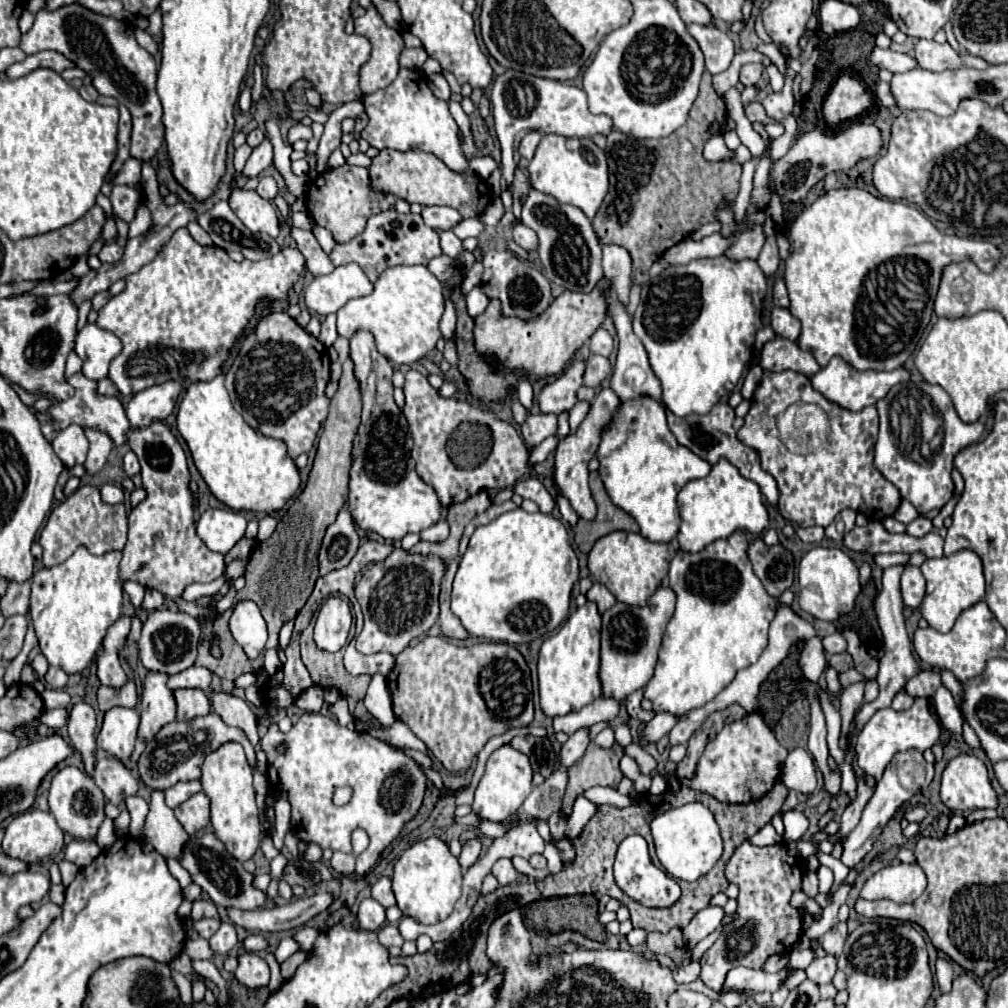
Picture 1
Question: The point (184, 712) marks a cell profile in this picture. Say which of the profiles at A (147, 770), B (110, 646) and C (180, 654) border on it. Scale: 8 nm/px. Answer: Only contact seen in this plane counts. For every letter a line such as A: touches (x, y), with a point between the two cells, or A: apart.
A: touches (193, 717)
B: apart
C: apart

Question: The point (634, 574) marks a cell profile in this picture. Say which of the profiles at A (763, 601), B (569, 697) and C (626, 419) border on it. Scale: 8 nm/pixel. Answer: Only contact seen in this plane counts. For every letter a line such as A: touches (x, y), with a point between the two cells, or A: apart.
A: touches (668, 566)
B: apart
C: touches (653, 541)

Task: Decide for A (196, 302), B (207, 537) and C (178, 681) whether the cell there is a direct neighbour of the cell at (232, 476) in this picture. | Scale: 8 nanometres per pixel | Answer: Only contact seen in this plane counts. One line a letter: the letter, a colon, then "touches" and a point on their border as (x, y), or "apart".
A: touches (207, 381)
B: touches (233, 509)
C: apart

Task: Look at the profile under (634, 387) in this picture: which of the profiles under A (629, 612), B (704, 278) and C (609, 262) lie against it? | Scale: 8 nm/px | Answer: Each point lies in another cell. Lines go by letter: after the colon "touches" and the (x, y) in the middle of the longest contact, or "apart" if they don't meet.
A: apart
B: touches (647, 357)
C: touches (617, 298)

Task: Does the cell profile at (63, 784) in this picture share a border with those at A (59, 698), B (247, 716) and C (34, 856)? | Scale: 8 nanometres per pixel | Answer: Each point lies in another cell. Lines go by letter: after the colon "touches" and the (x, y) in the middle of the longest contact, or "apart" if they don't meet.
A: apart
B: apart
C: touches (56, 821)

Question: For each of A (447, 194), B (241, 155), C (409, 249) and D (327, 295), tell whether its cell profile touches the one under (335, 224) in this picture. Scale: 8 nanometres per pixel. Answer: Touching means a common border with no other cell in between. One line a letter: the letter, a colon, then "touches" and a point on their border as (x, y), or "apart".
A: touches (378, 191)
B: apart
C: touches (365, 225)
D: apart

